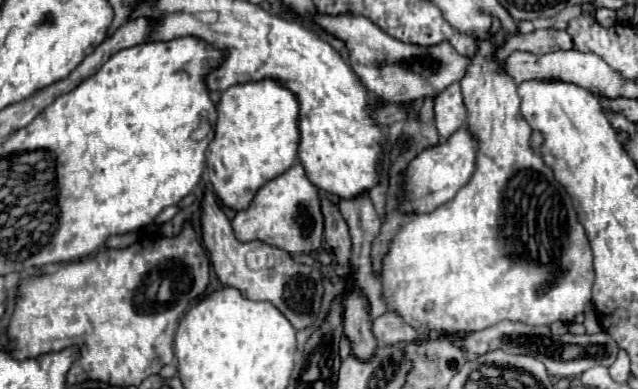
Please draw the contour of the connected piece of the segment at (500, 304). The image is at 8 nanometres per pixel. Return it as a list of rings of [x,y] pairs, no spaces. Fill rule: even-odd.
[[[493,19],[491,23],[491,37],[479,39],[475,37],[475,55],[471,57],[471,63],[467,67],[465,77],[459,81],[461,89],[463,89],[463,99],[465,99],[465,107],[467,107],[467,125],[471,125],[471,133],[475,135],[475,139],[479,141],[479,149],[477,149],[477,169],[471,177],[471,181],[455,195],[453,201],[437,207],[431,213],[423,213],[423,215],[415,215],[411,223],[403,225],[399,229],[399,233],[395,235],[387,257],[383,259],[383,273],[381,273],[381,283],[383,283],[383,297],[387,301],[387,307],[395,309],[407,323],[411,323],[415,329],[461,329],[461,331],[479,331],[485,329],[489,325],[495,325],[503,319],[509,321],[521,321],[521,323],[533,323],[533,325],[551,325],[553,321],[563,321],[569,323],[577,313],[583,313],[587,303],[591,301],[591,287],[593,287],[593,257],[591,257],[591,247],[587,247],[585,241],[585,229],[581,227],[581,223],[577,221],[577,213],[573,209],[573,203],[565,191],[565,187],[561,187],[561,183],[557,183],[551,167],[545,165],[543,155],[539,151],[535,151],[531,147],[531,127],[523,121],[523,117],[519,115],[519,95],[517,95],[517,85],[513,83],[513,77],[503,69],[503,61],[495,59],[497,57],[497,49],[505,45],[503,41],[493,39],[497,33],[501,31],[501,23],[499,19]]]

